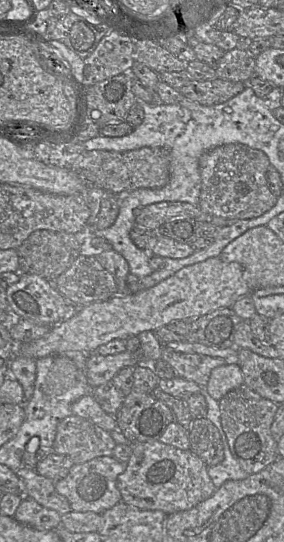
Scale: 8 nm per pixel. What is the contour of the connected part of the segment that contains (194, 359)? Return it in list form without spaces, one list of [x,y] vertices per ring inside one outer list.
[[[170,342],[163,344],[162,360],[175,371],[176,376],[193,381],[206,389],[213,369],[238,364],[239,349],[215,349],[200,343]]]

